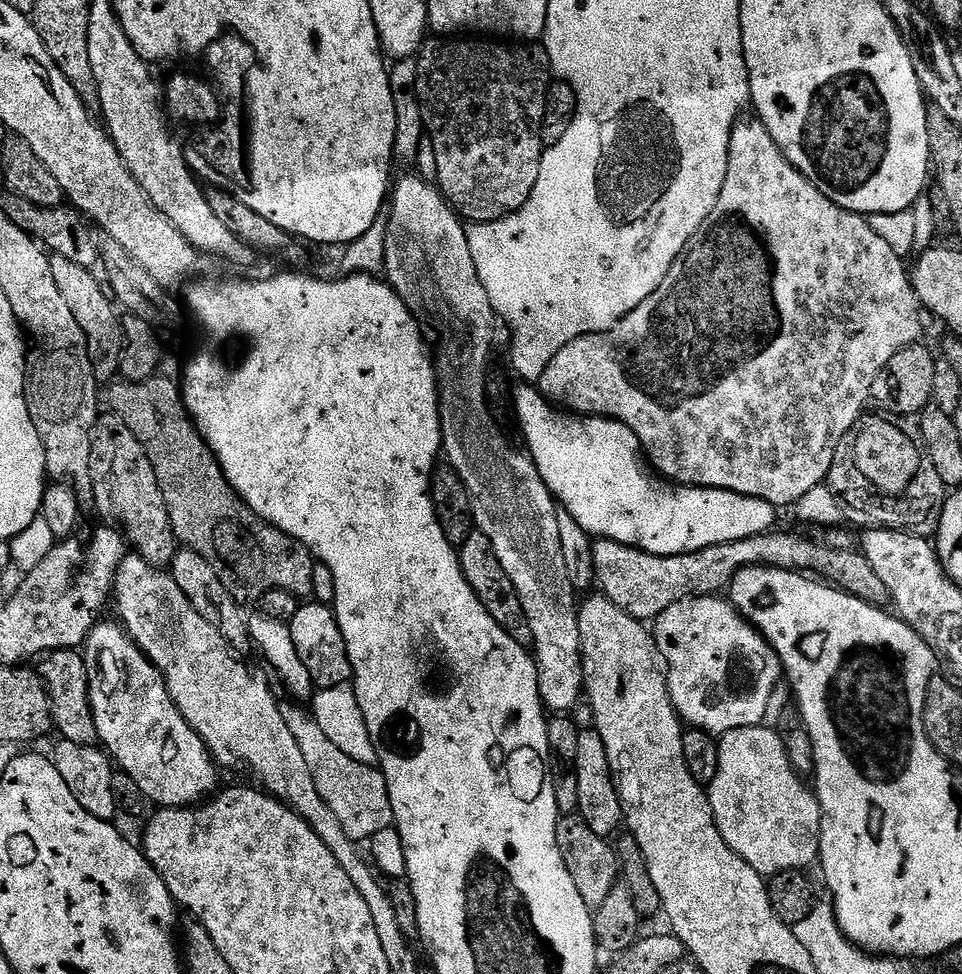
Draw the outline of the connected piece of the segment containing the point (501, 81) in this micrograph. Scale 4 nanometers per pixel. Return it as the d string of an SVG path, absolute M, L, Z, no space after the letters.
M432 38L421 47L417 59L417 100L421 106L421 114L424 119L424 131L426 138L434 146L434 162L438 162L435 183L444 199L452 205L453 209L465 221L473 224L489 224L495 220L501 220L503 216L514 214L530 198L534 190L534 182L538 182L538 170L540 160L544 157L544 115L546 114L546 98L548 87L554 82L552 63L548 52L536 42L488 42L492 44L475 44L472 38Z

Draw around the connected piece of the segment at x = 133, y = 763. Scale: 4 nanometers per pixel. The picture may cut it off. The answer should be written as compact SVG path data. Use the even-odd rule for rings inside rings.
M103 621L92 628L84 643L88 665L91 710L99 743L113 758L117 767L133 778L145 799L158 808L193 807L217 791L220 774L211 752L200 735L189 725L172 700L164 677L151 660L137 647L121 625Z

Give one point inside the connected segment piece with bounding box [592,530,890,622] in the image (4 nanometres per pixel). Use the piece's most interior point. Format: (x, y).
(644, 585)

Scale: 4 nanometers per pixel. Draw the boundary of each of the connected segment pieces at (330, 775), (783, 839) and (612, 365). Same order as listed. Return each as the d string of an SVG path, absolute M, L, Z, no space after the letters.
M289 707L285 711L286 726L290 726L290 734L294 734L298 747L302 749L302 758L306 758L306 766L310 766L310 774L318 786L318 794L322 794L326 806L334 810L338 822L342 822L342 830L346 830L352 840L368 842L374 834L378 834L378 830L393 827L390 794L384 773L379 767L362 765L353 758L348 758L322 734L322 729L311 711L303 712L300 709L303 707L294 707L298 708Z
M775 727L730 730L718 743L718 774L706 791L718 830L730 850L765 878L815 865L822 830L820 800L791 764Z
M745 115L736 121L734 130L730 134L730 154L728 155L728 169L726 170L726 182L722 186L722 194L718 198L710 218L696 231L694 238L684 249L684 255L677 258L674 266L668 271L668 277L658 286L658 290L654 290L654 294L650 294L650 298L646 298L646 302L642 302L642 306L638 306L630 314L622 317L608 332L595 332L592 336L583 336L566 346L562 346L562 350L558 350L558 354L554 356L554 362L550 362L550 366L542 374L538 387L541 394L547 398L549 404L559 406L569 413L578 416L606 416L609 420L617 420L626 426L630 426L630 430L638 438L647 463L665 481L675 482L690 488L730 490L734 494L742 494L750 498L762 498L766 502L777 506L783 506L783 504L794 506L798 502L798 498L802 498L802 494L808 493L809 490L814 490L814 486L827 481L830 466L838 459L839 452L836 451L839 450L844 436L846 440L852 429L856 427L856 421L860 419L865 411L864 403L869 403L872 400L872 387L878 378L878 374L882 374L886 362L890 362L890 358L894 358L894 354L906 350L912 344L919 344L925 339L923 336L926 309L914 290L909 269L907 267L904 269L904 264L905 261L902 257L894 254L893 248L878 234L874 234L874 230L865 217L861 216L859 212L848 212L842 206L830 202L830 198L826 198L826 194L822 194L822 190L818 190L818 186L814 186L814 182L806 179L797 168L790 166L790 162L784 157L782 150L778 150L778 142L774 142L774 138L770 138L770 130L766 130L764 123L755 115Z

